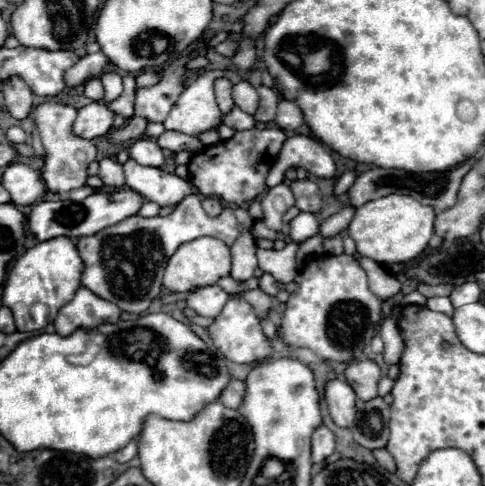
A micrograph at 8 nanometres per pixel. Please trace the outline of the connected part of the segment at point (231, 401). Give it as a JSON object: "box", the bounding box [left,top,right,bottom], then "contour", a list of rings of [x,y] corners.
{"box":[220,378,244,408],"contour":[[[232,378],[230,384],[222,390],[220,402],[228,408],[238,408],[242,404],[242,398],[244,398],[244,382],[238,378]]]}

